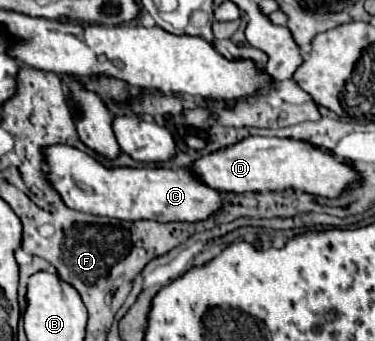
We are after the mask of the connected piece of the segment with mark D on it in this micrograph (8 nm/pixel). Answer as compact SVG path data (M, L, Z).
M247 137L235 145L195 159L191 171L193 175L197 175L197 179L201 179L201 183L213 187L215 191L231 193L301 189L311 195L337 197L349 183L357 181L357 173L349 165L337 161L323 147L279 137Z

